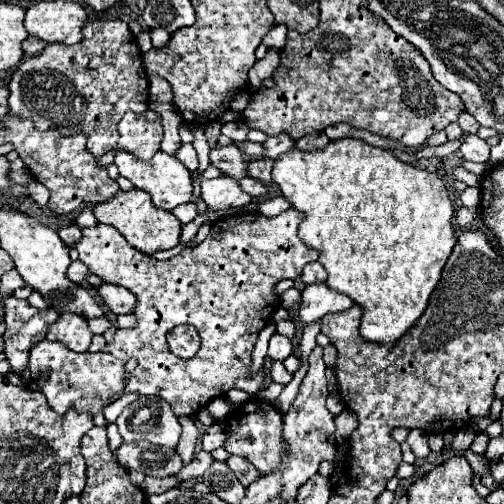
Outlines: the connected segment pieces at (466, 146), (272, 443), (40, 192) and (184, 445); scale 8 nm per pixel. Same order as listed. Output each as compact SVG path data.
M468 134L462 148L460 148L460 154L462 154L464 160L486 162L488 154L490 154L490 146L482 138L478 138L476 134Z
M250 400L242 406L232 408L232 412L226 418L226 432L228 432L228 440L226 440L226 450L230 454L238 454L248 458L260 474L270 474L276 472L280 468L280 464L286 458L286 442L282 436L282 414L274 408L274 404L266 402L266 400Z
M35 180L28 185L28 195L40 206L47 205L50 197L49 190Z
M182 418L180 424L182 424L182 438L180 438L180 444L178 444L178 454L184 460L184 464L188 464L194 456L194 450L196 450L198 428L192 422L192 418Z

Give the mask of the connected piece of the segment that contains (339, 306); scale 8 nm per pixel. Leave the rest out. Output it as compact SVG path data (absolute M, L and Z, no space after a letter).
M312 284L306 286L300 300L300 324L308 326L316 320L320 320L324 314L330 312L342 312L348 310L354 302L338 292L332 292L326 284Z

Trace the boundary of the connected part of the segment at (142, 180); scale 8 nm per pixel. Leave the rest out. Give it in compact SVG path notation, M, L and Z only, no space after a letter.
M118 150L114 154L114 164L120 170L120 176L128 178L138 190L144 190L152 196L152 202L156 208L164 208L164 210L172 210L178 204L186 204L192 200L192 184L190 184L190 172L188 168L176 158L176 156L168 156L166 152L158 150L154 154L152 160L142 160L138 156L134 156L132 152L126 150Z

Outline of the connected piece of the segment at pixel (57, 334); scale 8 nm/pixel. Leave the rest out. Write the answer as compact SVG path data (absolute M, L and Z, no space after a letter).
M64 312L48 330L48 340L62 342L74 352L84 352L92 342L92 332L82 316Z

